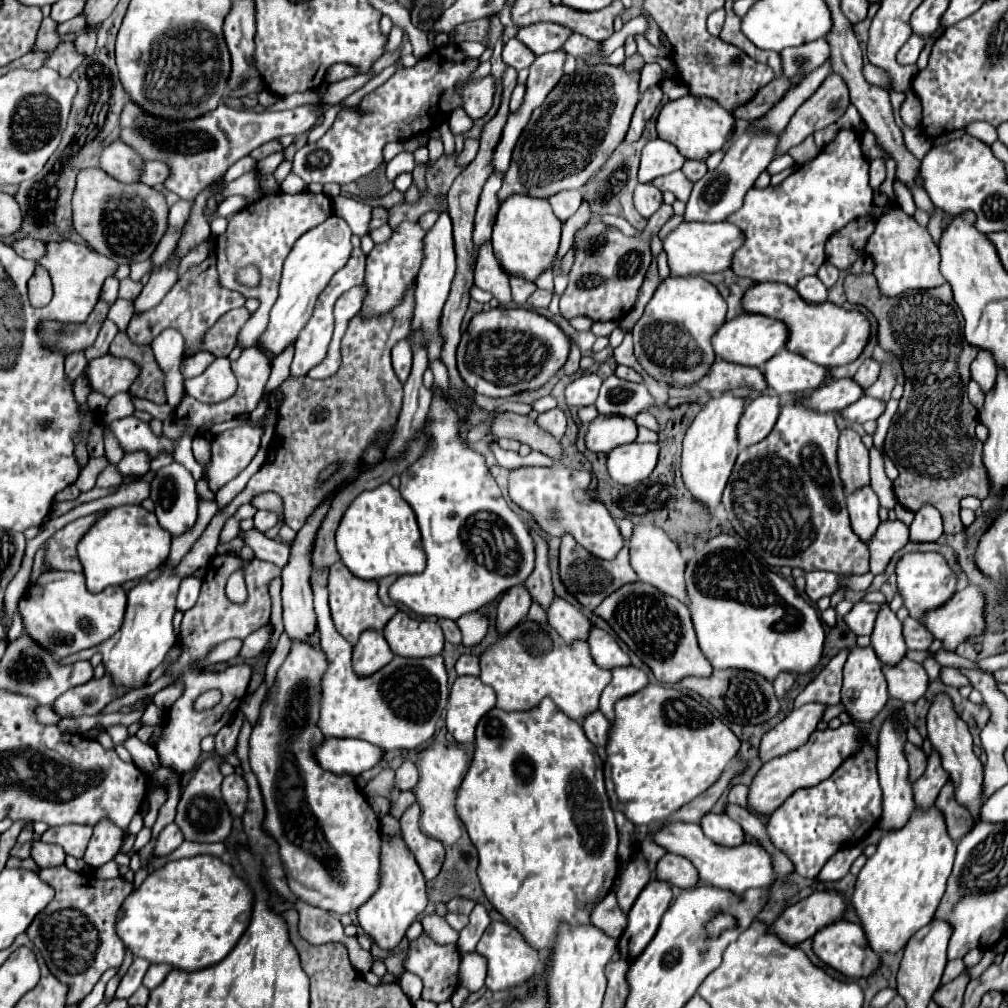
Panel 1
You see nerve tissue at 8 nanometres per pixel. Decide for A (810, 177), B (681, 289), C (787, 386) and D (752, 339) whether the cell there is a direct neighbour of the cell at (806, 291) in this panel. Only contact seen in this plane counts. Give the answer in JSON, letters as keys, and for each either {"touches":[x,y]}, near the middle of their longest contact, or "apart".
{"A":{"touches":[804,276]},"B":"apart","C":"apart","D":"apart"}

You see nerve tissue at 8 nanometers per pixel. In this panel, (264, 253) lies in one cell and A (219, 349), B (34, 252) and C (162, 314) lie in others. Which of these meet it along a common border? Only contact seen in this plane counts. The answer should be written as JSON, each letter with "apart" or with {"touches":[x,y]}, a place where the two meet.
{"A":{"touches":[242,326]},"B":"apart","C":{"touches":[226,286]}}

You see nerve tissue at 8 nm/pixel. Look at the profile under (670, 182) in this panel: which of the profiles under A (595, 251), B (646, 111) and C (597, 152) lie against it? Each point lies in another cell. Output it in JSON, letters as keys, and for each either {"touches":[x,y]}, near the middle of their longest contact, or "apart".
{"A":"apart","B":"apart","C":"apart"}

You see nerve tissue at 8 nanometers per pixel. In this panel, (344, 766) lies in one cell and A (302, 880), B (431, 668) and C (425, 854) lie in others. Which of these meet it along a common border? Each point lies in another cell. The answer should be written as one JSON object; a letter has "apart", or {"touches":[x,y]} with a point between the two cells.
{"A":{"touches":[322,766]},"B":{"touches":[360,739]},"C":"apart"}

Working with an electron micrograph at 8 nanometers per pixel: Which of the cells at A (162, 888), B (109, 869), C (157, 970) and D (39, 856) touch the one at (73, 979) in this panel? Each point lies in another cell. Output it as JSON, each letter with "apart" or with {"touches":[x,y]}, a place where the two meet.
{"A":{"touches":[115,921]},"B":{"touches":[103,879]},"C":"apart","D":{"touches":[52,865]}}

